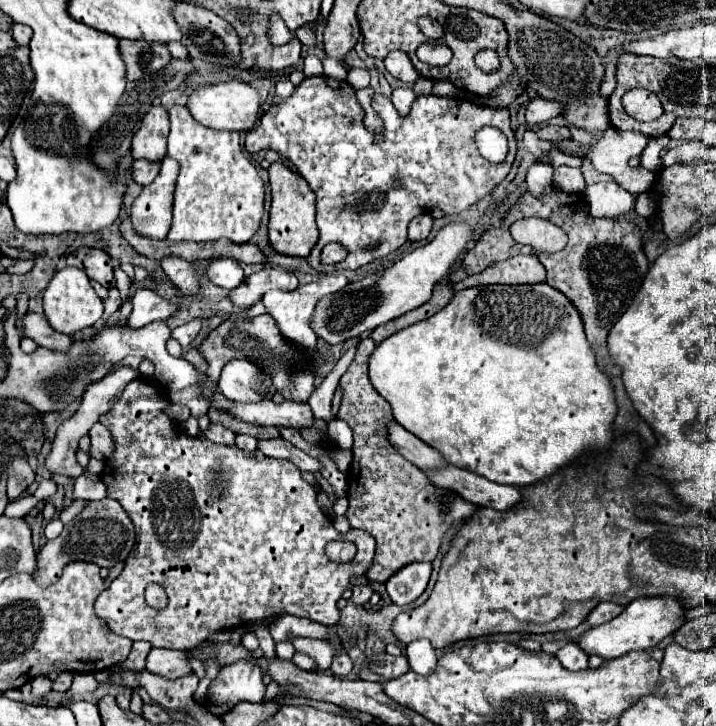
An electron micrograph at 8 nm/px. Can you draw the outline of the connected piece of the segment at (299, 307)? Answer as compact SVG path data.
M329 273L329 275L322 275L321 278L309 285L301 285L293 291L281 291L281 289L275 289L275 291L267 291L263 295L263 305L267 307L267 313L275 319L275 323L279 325L281 329L281 335L285 337L285 341L289 341L291 345L297 345L299 349L303 351L313 351L313 357L317 355L317 335L313 333L311 325L309 325L309 319L313 315L313 309L317 305L317 301L325 295L331 295L339 289L343 289L347 285L347 277L343 273Z

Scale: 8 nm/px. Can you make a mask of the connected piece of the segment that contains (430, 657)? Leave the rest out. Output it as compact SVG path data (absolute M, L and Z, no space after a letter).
M419 639L419 641L413 641L407 645L407 659L409 659L409 665L411 665L411 671L419 673L419 675L429 675L435 671L437 667L437 655L435 655L435 649L431 647L429 641L425 639Z

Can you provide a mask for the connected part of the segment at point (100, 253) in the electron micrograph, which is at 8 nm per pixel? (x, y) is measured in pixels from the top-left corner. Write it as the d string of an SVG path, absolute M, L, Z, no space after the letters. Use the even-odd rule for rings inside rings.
M79 247L67 257L69 267L77 267L87 273L87 277L99 281L103 287L111 289L115 287L115 277L113 277L113 263L111 257L103 249L89 249L89 247Z

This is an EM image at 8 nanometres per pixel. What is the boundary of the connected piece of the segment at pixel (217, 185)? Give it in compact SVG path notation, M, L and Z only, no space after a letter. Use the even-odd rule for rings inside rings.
M173 105L169 109L169 121L171 121L171 133L169 133L169 143L167 143L167 155L179 163L179 177L177 177L177 185L175 185L173 225L171 225L171 231L167 237L171 241L183 241L183 235L185 235L185 239L197 241L197 239L193 239L197 235L183 233L183 231L201 231L203 223L197 223L197 219L205 219L205 231L207 231L207 227L209 227L209 231L213 231L217 225L217 231L221 229L223 237L231 235L233 243L247 243L257 233L257 229L261 225L265 187L263 187L263 179L259 177L253 163L241 151L239 133L203 127L201 123L197 123L191 117L189 109L183 105Z

